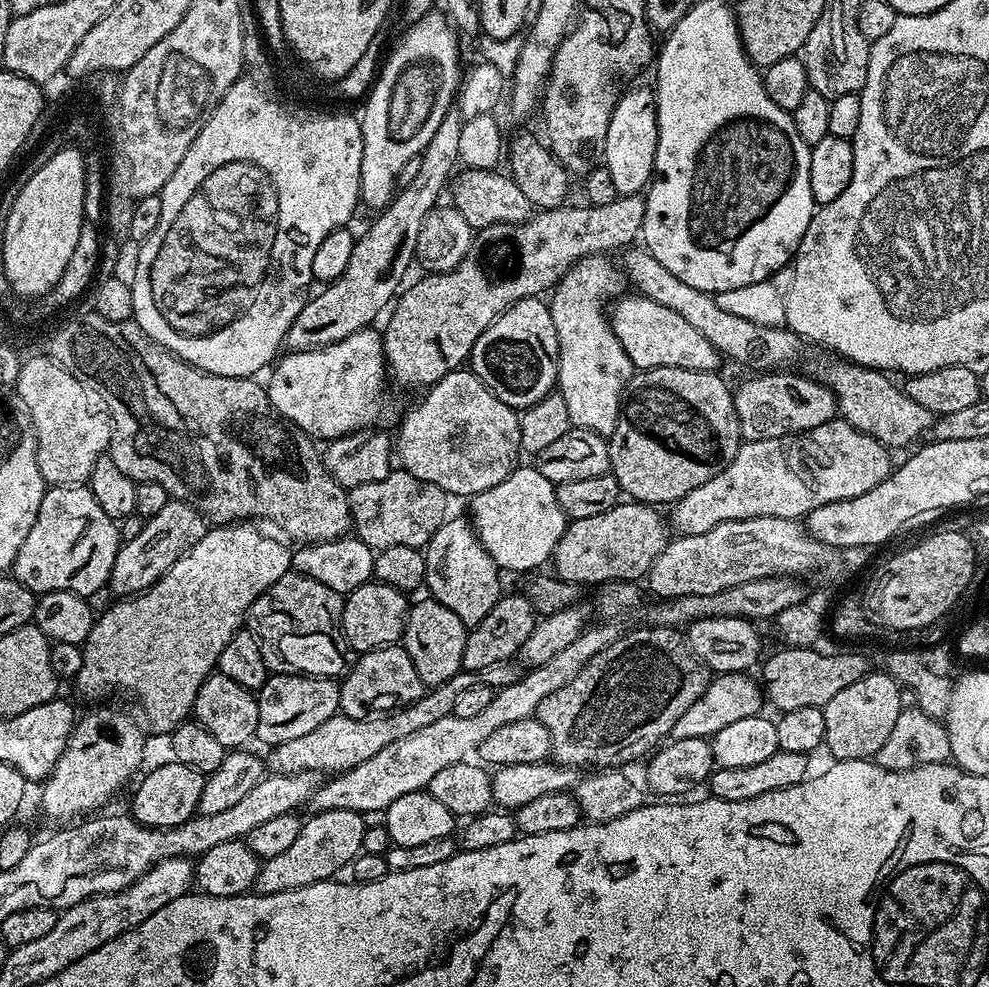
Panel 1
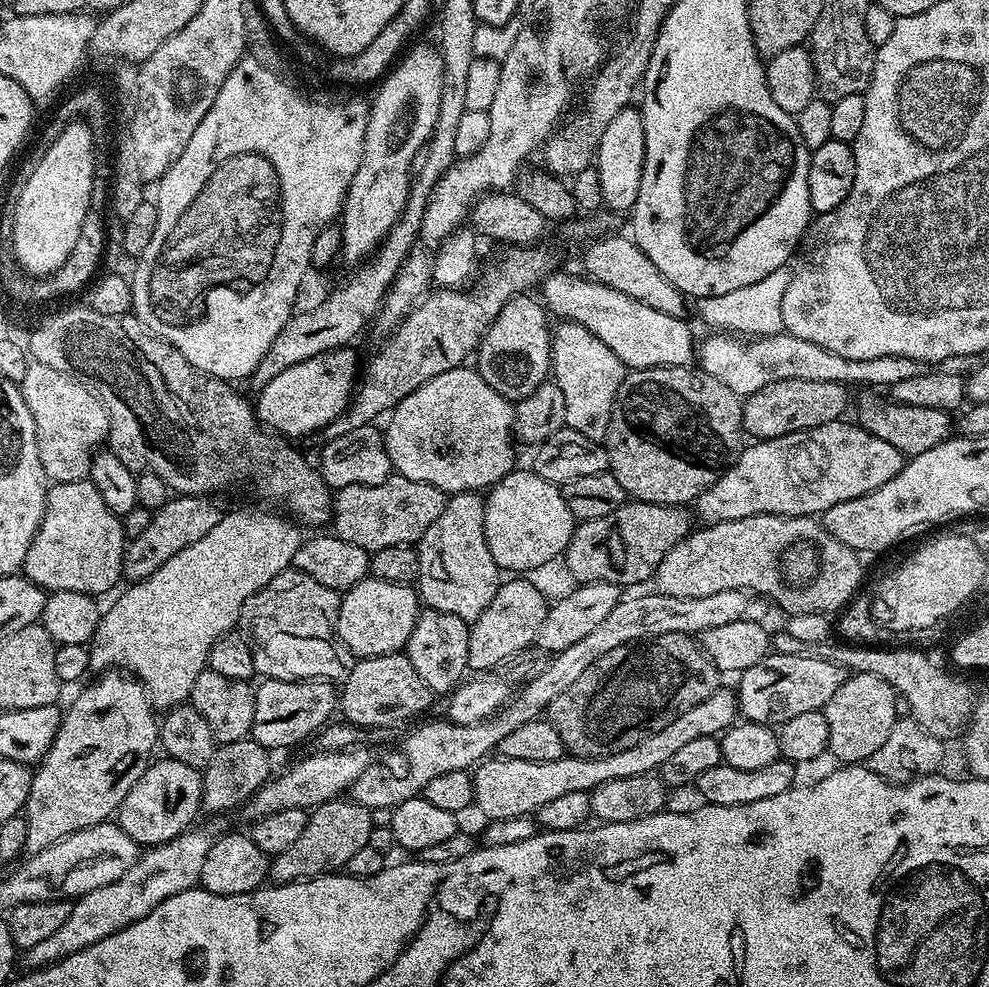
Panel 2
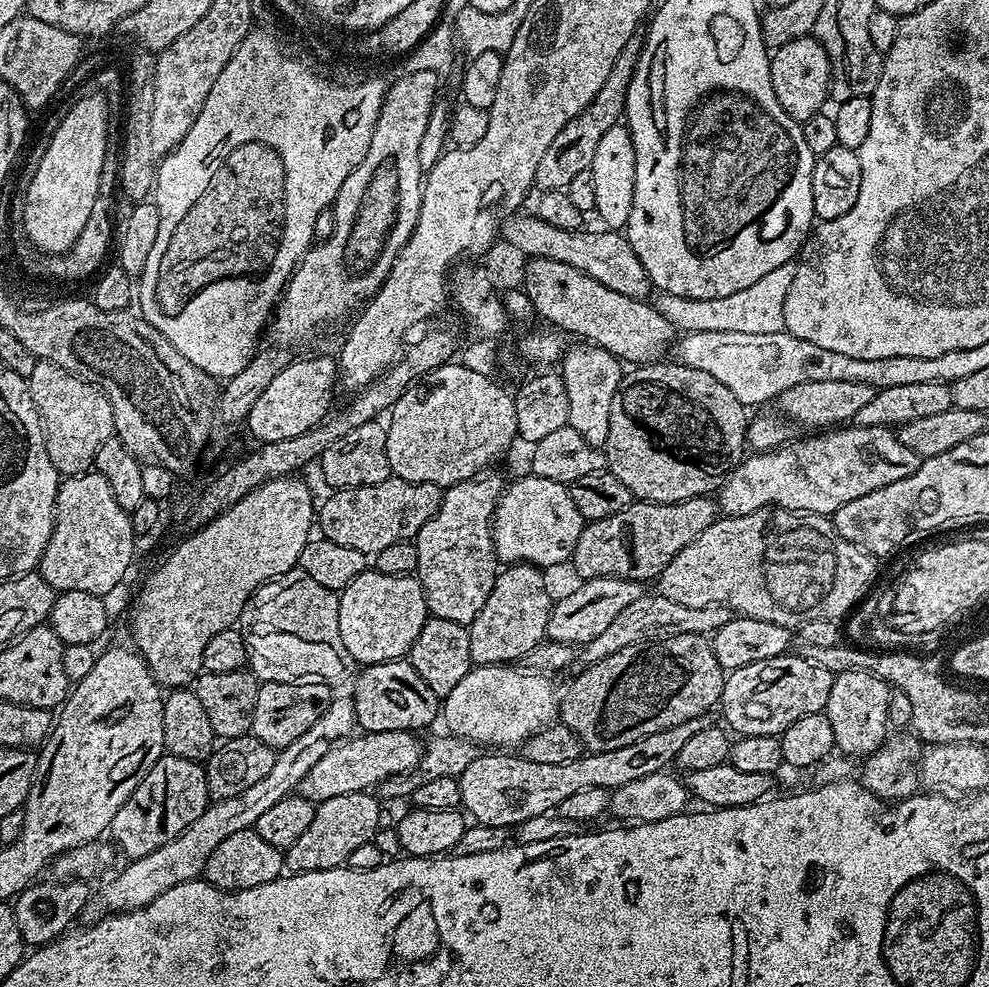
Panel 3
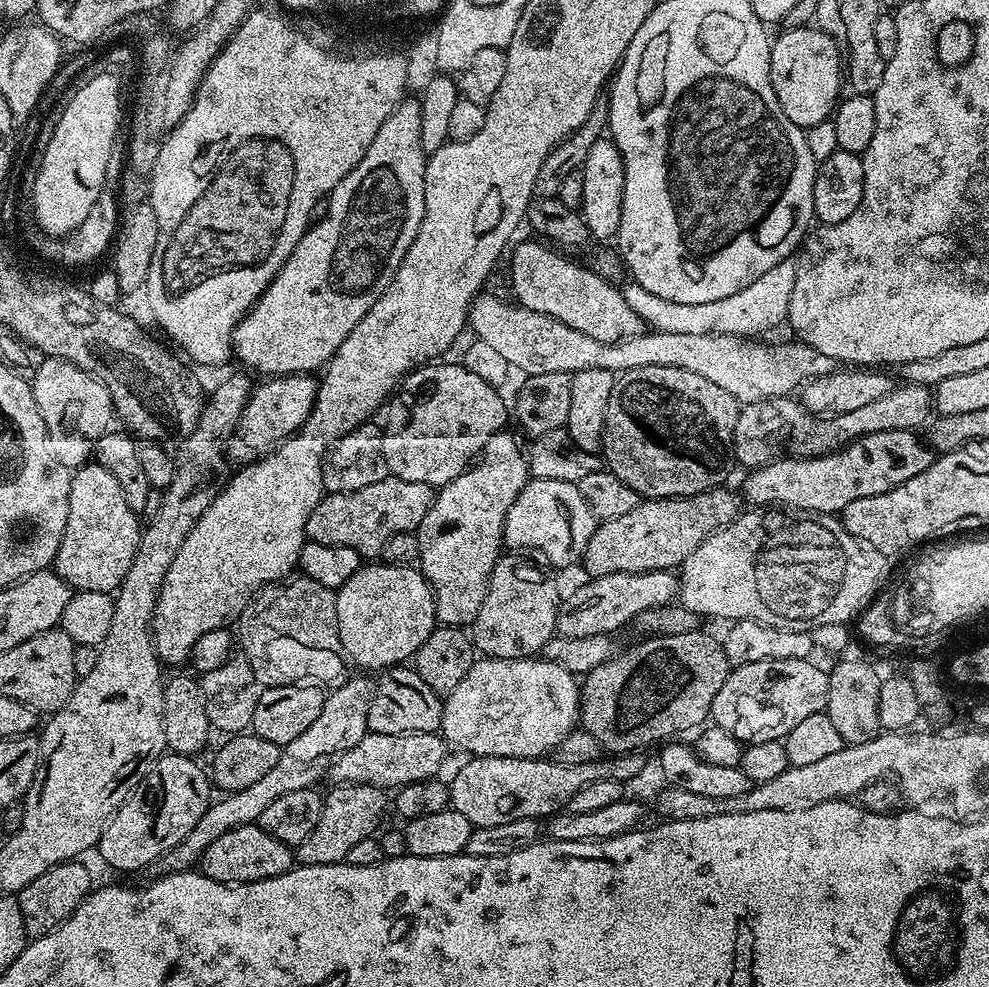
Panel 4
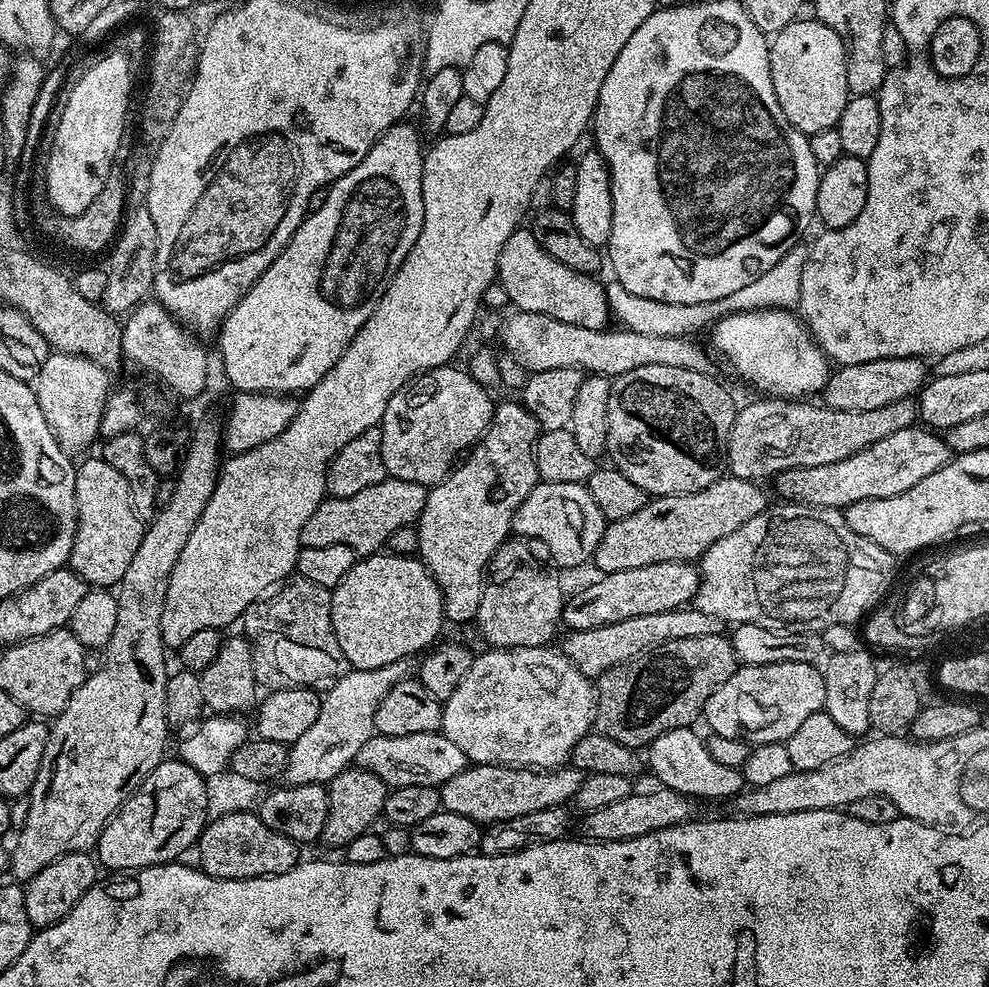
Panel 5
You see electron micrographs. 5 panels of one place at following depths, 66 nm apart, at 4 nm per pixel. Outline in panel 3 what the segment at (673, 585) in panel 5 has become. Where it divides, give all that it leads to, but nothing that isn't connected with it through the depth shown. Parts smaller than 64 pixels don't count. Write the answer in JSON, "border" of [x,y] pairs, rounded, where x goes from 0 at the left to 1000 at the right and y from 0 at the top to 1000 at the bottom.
{"border":[[[610,584],[604,588],[593,588],[579,600],[574,600],[570,605],[563,607],[558,614],[556,630],[554,631],[553,647],[560,650],[568,650],[579,655],[596,652],[617,630],[621,630],[637,610],[641,610],[649,603],[649,592],[645,588],[630,588],[624,584]]]}

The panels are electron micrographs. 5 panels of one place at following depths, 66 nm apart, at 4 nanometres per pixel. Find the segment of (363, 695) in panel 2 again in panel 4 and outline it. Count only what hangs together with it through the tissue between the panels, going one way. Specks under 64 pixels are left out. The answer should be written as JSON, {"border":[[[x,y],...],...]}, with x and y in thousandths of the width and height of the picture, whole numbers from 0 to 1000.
{"border":[[[401,675],[387,682],[384,690],[379,690],[374,719],[372,720],[372,741],[382,744],[415,744],[416,742],[445,742],[445,728],[449,722],[447,707],[422,683],[420,676]]]}

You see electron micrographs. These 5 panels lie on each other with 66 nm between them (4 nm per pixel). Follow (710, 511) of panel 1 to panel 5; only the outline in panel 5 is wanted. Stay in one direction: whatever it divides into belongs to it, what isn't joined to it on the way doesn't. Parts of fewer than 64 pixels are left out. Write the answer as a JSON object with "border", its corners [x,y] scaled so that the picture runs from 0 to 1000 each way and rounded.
{"border":[[[923,432],[891,444],[889,448],[884,448],[884,452],[876,452],[876,456],[859,460],[859,464],[851,464],[851,468],[790,478],[783,489],[794,508],[852,517],[858,511],[876,505],[904,505],[904,501],[912,501],[920,496],[920,492],[932,488],[932,484],[940,484],[944,476],[952,476],[964,461],[953,441],[934,432]]]}

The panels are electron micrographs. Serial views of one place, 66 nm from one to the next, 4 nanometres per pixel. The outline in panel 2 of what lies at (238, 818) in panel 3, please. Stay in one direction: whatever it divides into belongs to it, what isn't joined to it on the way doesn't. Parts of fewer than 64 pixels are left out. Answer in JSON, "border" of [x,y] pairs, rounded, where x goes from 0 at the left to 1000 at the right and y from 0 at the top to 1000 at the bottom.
{"border":[[[198,837],[167,855],[151,858],[121,892],[111,894],[111,898],[99,898],[99,902],[91,902],[91,906],[80,909],[73,916],[71,930],[67,930],[56,946],[51,946],[47,954],[26,961],[22,969],[23,980],[28,983],[44,981],[79,963],[87,963],[87,958],[95,958],[95,954],[103,954],[103,950],[148,930],[148,926],[152,926],[156,918],[164,918],[168,910],[199,899],[215,850],[215,844]]]}

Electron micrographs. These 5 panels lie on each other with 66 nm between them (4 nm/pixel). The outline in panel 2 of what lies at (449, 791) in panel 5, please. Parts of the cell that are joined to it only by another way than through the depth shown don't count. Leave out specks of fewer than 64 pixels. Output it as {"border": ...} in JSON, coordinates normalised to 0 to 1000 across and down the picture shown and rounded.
{"border":[[[729,695],[714,707],[714,711],[706,711],[694,723],[681,727],[677,736],[669,736],[661,744],[649,748],[649,752],[641,752],[641,756],[633,760],[625,760],[625,764],[612,766],[579,766],[571,764],[560,772],[532,772],[531,770],[512,770],[493,768],[480,775],[477,787],[477,810],[480,818],[493,831],[508,829],[524,829],[541,825],[545,819],[552,817],[567,804],[577,804],[579,800],[598,803],[609,792],[621,792],[621,788],[641,788],[654,782],[662,783],[670,779],[680,764],[689,756],[694,756],[702,748],[715,746],[727,747],[736,741],[746,729],[746,705],[735,695]]]}

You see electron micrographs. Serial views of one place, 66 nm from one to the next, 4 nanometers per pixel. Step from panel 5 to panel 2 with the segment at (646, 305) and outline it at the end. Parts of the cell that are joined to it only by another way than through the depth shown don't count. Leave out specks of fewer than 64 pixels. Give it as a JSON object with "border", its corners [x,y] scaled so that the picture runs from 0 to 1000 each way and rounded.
{"border":[[[794,270],[783,274],[783,278],[775,278],[775,282],[761,286],[759,290],[746,290],[746,294],[738,294],[738,298],[708,304],[708,320],[720,334],[731,334],[752,342],[790,339],[793,336],[791,301],[795,298],[795,290],[799,290],[801,278],[802,273]]]}

